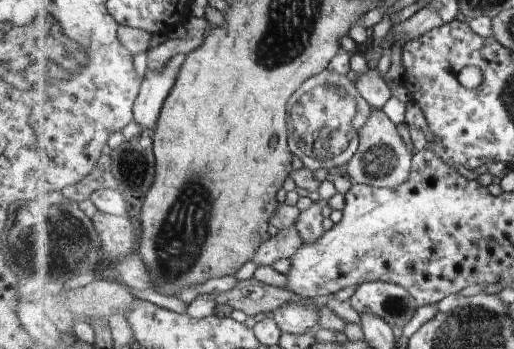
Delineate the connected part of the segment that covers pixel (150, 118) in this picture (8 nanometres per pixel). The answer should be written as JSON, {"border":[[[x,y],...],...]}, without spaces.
{"border":[[[177,54],[161,71],[145,71],[140,94],[134,105],[134,121],[143,129],[155,131],[165,100],[173,91],[186,59],[186,54]]]}

